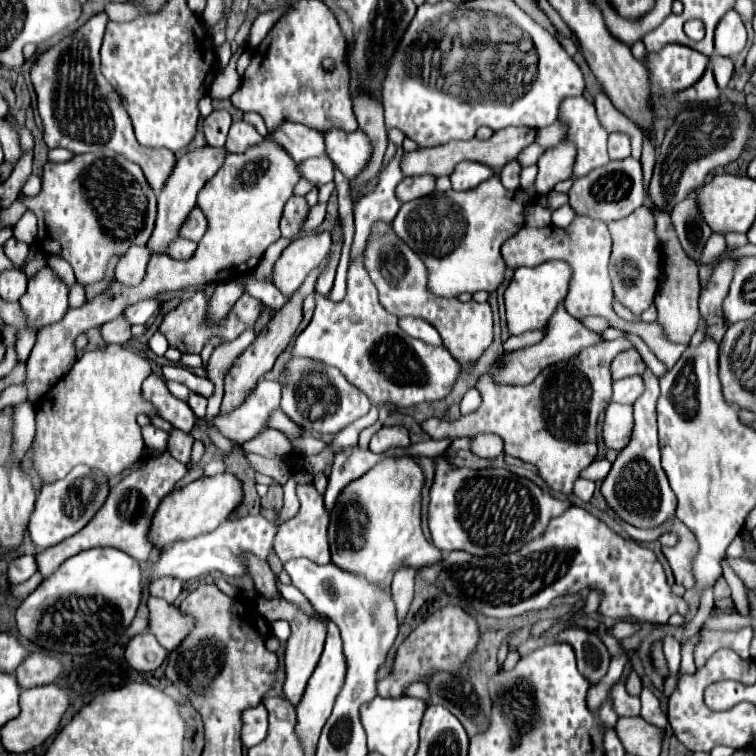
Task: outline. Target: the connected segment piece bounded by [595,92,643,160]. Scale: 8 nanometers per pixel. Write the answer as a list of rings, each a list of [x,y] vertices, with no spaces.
[[[599,92],[599,94],[595,96],[595,108],[597,108],[597,118],[599,118],[601,126],[605,126],[605,130],[607,130],[609,134],[611,134],[611,132],[623,132],[623,134],[629,136],[631,148],[633,148],[631,156],[639,160],[639,156],[641,156],[643,132],[641,132],[637,126],[633,126],[633,122],[631,122],[627,116],[623,116],[623,114],[611,104],[611,100],[609,100],[603,92]]]

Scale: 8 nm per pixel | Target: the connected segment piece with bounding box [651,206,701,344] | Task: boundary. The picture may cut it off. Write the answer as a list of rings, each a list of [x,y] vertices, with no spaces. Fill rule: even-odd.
[[[651,206],[653,214],[655,214],[655,230],[657,230],[657,236],[659,240],[665,244],[665,276],[661,280],[661,286],[657,290],[657,298],[655,298],[655,304],[657,304],[657,310],[659,310],[659,322],[661,326],[665,328],[665,334],[671,342],[677,342],[681,340],[682,344],[689,344],[691,336],[695,334],[697,326],[699,326],[699,308],[697,308],[697,300],[699,300],[699,278],[697,278],[697,264],[693,260],[687,258],[687,254],[683,252],[681,244],[679,244],[679,238],[677,238],[677,232],[673,230],[673,222],[671,222],[671,214],[669,212],[657,212],[653,206]]]

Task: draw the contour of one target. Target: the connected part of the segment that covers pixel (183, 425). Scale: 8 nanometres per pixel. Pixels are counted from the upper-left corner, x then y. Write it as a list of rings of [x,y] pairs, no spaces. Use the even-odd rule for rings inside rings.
[[[151,372],[151,376],[143,382],[143,390],[141,390],[143,398],[147,402],[153,404],[153,408],[157,410],[157,414],[161,418],[165,418],[173,428],[179,428],[183,432],[191,432],[191,428],[197,422],[197,416],[193,414],[193,410],[187,406],[187,402],[175,398],[165,382],[161,382],[161,376]]]

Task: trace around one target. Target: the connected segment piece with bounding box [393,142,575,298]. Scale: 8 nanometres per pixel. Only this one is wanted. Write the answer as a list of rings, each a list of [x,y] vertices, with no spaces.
[[[561,142],[549,148],[537,162],[539,174],[529,190],[507,190],[499,174],[493,174],[489,182],[467,192],[435,192],[419,200],[411,200],[401,206],[393,220],[393,230],[415,252],[421,254],[429,268],[429,290],[437,296],[459,296],[461,292],[493,292],[505,280],[505,262],[501,258],[501,244],[509,240],[523,226],[523,214],[529,204],[539,196],[553,190],[561,180],[573,176],[575,146]]]

